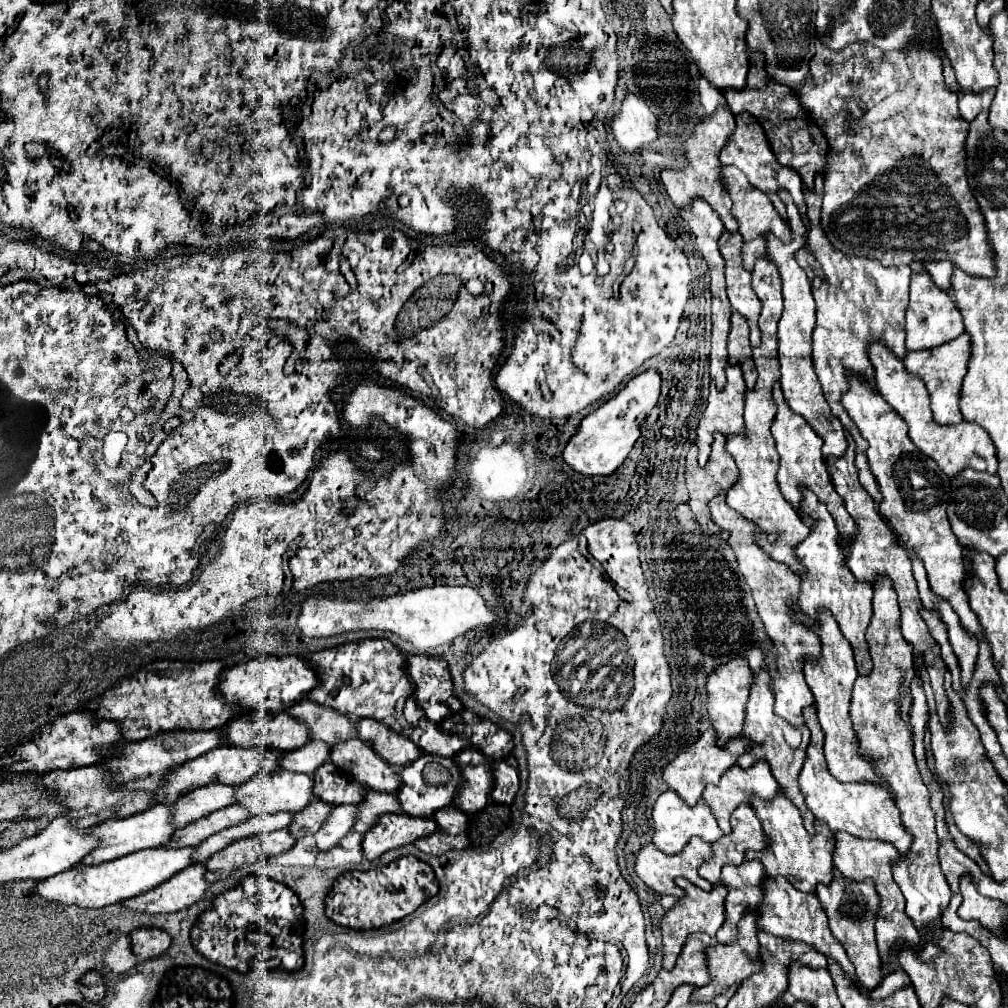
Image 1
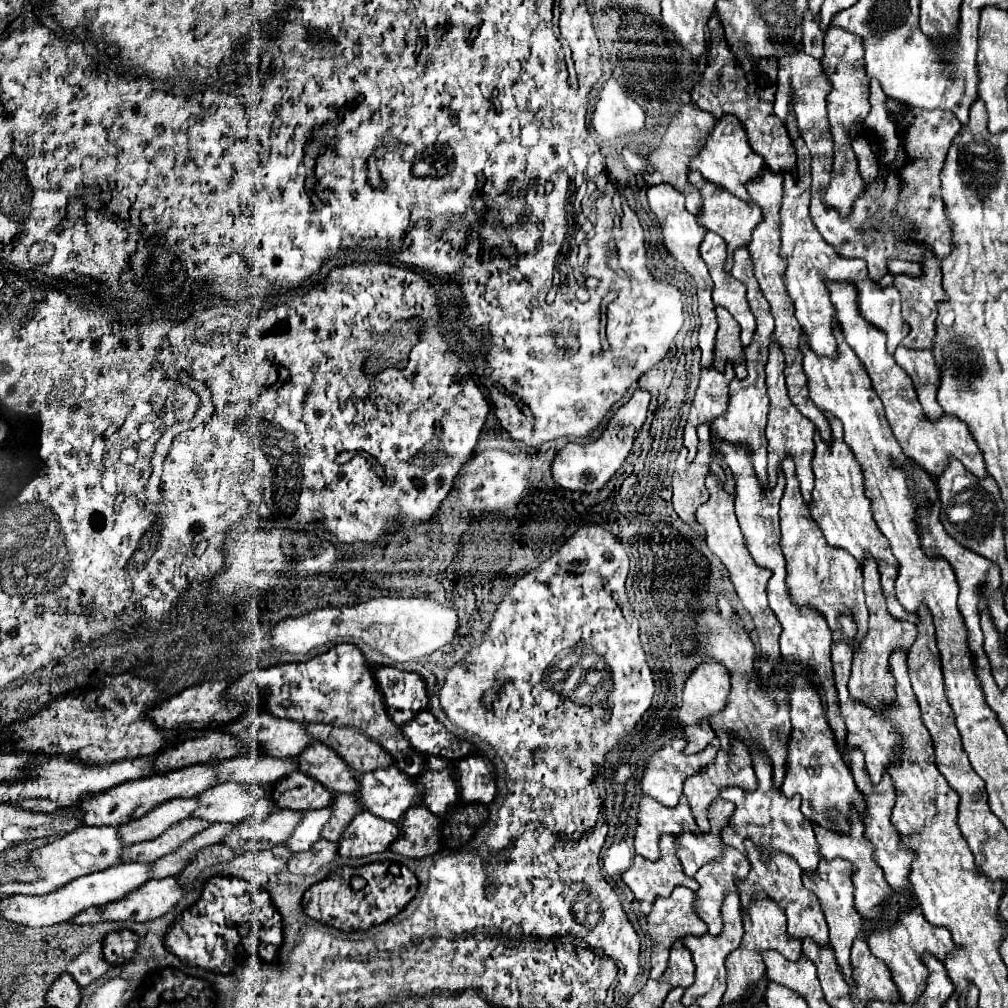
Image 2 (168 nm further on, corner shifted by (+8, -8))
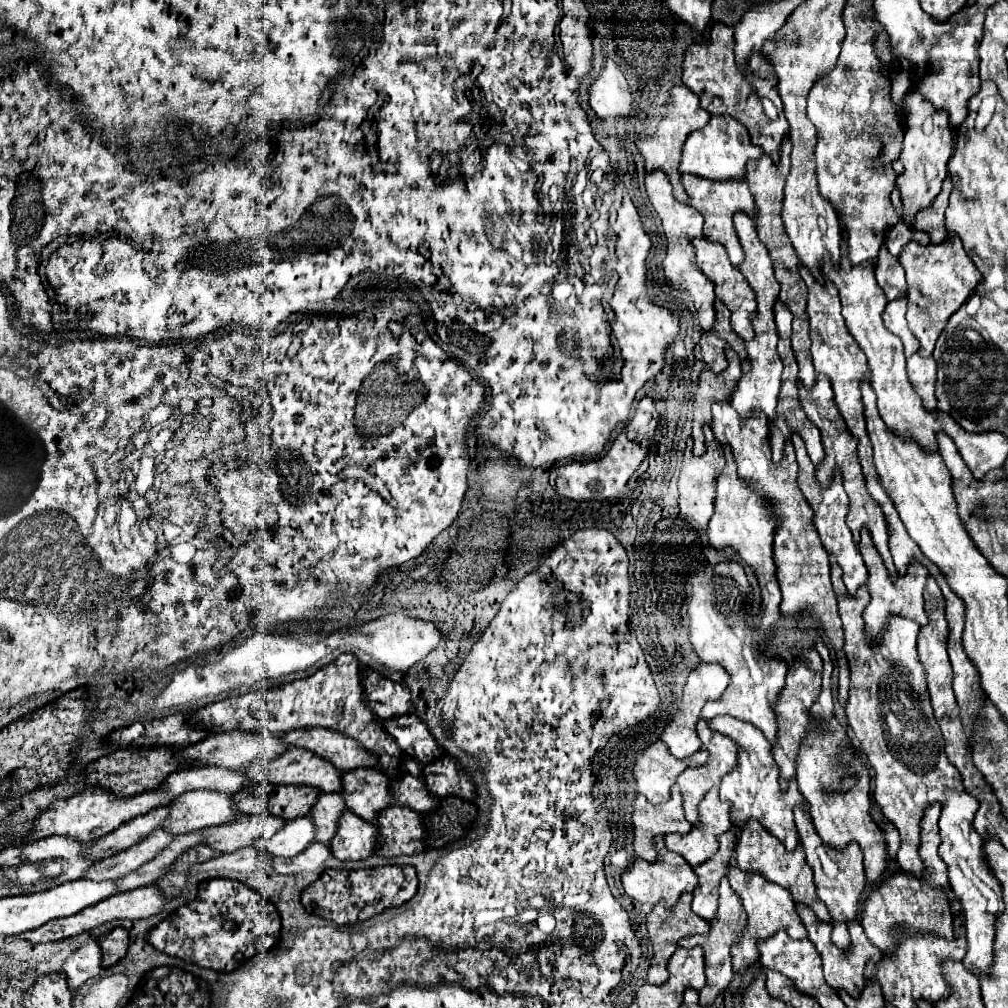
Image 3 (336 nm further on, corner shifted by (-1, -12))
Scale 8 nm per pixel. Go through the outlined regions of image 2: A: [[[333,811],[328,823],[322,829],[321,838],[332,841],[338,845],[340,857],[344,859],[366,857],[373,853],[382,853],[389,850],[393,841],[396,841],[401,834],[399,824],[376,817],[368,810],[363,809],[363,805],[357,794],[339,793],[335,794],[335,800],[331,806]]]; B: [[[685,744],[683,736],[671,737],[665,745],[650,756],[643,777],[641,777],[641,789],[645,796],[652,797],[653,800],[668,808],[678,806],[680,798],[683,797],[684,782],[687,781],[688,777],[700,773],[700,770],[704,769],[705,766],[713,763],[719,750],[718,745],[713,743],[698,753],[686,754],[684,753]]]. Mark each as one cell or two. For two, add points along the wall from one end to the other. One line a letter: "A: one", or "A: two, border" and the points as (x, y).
A: two, border (365, 810), (359, 812), (350, 821), (337, 844)
B: one

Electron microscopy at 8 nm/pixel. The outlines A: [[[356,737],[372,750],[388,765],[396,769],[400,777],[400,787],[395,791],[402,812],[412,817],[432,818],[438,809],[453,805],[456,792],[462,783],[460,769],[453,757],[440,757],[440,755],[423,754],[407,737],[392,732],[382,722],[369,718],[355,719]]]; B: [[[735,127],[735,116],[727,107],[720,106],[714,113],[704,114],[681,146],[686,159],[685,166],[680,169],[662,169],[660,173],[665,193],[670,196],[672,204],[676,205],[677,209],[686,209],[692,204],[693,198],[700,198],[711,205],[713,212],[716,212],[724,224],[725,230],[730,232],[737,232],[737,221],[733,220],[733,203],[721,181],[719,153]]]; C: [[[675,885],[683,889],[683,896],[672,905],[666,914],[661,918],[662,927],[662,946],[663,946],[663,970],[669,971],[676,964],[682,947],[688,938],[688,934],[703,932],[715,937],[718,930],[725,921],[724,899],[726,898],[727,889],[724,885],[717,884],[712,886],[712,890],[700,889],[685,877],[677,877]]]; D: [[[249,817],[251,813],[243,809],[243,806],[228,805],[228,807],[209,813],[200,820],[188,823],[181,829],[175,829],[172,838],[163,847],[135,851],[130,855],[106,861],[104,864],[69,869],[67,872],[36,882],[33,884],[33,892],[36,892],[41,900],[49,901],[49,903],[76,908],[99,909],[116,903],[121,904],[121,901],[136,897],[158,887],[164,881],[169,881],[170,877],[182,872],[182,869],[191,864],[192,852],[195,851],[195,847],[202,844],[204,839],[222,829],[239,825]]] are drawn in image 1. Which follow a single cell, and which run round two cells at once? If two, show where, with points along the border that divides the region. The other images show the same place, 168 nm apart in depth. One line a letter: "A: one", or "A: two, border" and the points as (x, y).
A: two, border (423, 754), (409, 763), (396, 769)
B: one
C: one
D: two, border (162, 847), (179, 848), (192, 846), (194, 848)

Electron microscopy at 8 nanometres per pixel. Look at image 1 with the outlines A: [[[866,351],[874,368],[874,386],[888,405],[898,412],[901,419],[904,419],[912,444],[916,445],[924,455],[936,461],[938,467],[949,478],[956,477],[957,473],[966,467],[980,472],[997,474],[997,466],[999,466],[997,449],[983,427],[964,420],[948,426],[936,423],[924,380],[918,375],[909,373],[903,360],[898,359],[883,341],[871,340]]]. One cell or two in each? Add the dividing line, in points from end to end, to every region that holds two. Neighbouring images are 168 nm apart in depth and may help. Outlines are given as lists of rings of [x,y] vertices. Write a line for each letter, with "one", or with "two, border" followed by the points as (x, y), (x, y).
A: one

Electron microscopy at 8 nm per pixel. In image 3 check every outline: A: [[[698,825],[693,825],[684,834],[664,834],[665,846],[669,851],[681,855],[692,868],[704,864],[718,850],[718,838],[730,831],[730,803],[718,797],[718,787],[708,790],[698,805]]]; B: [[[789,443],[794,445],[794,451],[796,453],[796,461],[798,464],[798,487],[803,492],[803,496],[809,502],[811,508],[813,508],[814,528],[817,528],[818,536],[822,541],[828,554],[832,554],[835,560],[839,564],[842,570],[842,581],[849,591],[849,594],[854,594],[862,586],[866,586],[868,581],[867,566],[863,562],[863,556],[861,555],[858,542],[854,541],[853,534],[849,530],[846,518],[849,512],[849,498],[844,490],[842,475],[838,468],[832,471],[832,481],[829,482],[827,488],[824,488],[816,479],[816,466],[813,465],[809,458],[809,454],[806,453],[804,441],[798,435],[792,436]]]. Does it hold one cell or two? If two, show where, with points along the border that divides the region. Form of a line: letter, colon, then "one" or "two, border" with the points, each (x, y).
A: one
B: one

